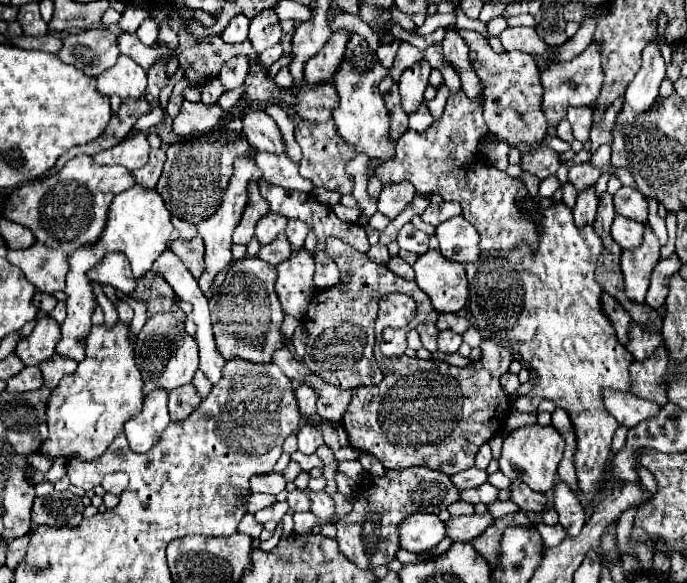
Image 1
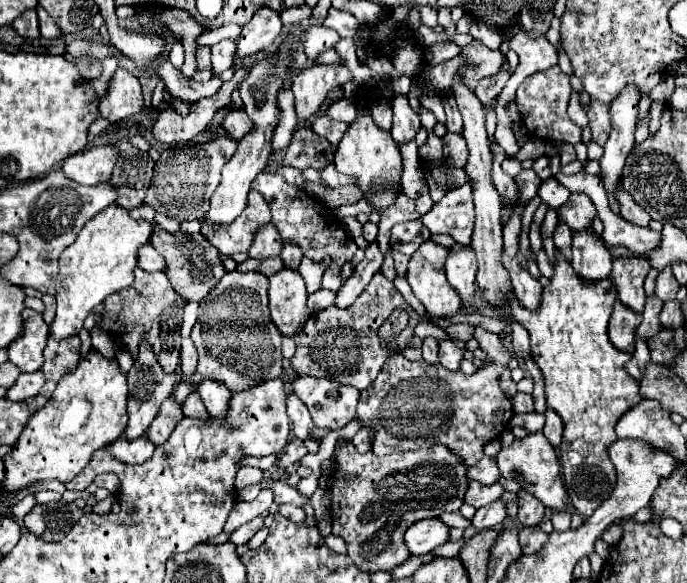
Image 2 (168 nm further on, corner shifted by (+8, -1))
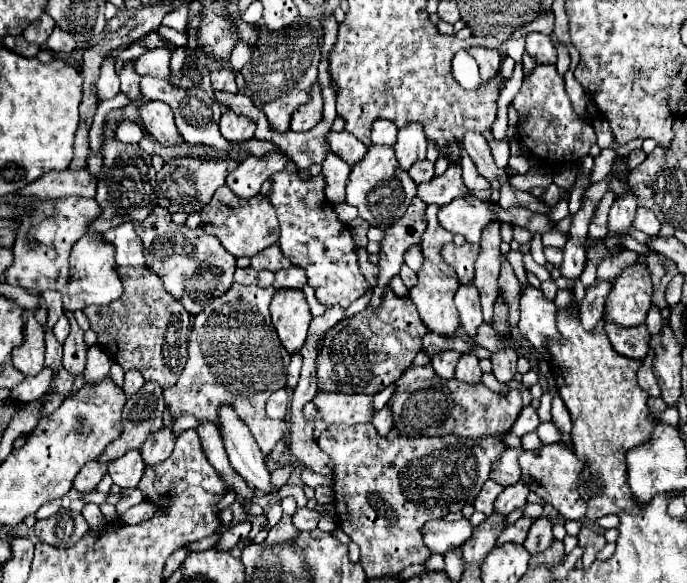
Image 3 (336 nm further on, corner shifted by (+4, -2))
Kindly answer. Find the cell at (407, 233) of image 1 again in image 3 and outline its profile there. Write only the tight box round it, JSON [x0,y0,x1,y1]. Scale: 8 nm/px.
[406,246,424,272]

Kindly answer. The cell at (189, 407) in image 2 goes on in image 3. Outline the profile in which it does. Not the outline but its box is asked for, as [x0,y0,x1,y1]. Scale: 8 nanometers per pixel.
[196,424,254,498]

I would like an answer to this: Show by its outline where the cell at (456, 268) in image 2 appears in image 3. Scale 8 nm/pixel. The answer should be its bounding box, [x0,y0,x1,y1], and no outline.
[456,284,484,338]

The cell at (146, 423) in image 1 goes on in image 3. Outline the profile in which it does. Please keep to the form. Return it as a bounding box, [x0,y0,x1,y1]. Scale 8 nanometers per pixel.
[108,450,144,490]

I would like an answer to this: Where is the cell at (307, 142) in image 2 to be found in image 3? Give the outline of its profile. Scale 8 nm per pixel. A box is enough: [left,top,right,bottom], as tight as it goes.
[226,154,286,198]

